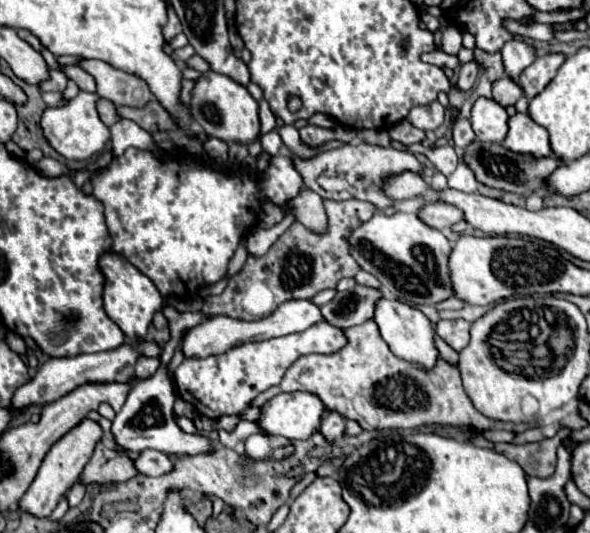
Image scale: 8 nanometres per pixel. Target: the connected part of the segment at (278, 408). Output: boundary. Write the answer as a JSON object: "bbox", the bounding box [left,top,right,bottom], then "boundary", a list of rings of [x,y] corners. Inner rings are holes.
{"bbox":[260,392,324,440],"boundary":[[[310,392],[278,394],[262,406],[260,426],[270,436],[282,436],[288,440],[310,438],[322,424],[324,404]]]}

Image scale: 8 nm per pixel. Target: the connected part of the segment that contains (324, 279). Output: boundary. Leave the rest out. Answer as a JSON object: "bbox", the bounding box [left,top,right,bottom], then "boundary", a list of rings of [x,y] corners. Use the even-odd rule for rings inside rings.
{"bbox":[202,198,396,320],"boundary":[[[356,198],[350,200],[324,200],[324,210],[328,216],[328,230],[324,234],[312,232],[300,222],[292,222],[290,228],[270,246],[264,256],[248,256],[244,268],[228,280],[220,298],[208,300],[202,306],[206,318],[230,316],[238,320],[260,320],[272,314],[282,302],[296,298],[312,298],[326,288],[336,288],[336,284],[346,276],[356,276],[360,264],[350,254],[352,232],[368,222],[374,214],[394,214],[396,208],[376,208],[370,202]]]}

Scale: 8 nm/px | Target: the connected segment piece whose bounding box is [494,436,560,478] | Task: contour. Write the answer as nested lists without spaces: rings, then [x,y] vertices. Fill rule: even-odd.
[[[554,436],[536,444],[522,444],[522,446],[502,442],[502,444],[494,444],[494,450],[518,462],[528,476],[548,478],[556,466],[558,446],[560,446],[560,436]]]

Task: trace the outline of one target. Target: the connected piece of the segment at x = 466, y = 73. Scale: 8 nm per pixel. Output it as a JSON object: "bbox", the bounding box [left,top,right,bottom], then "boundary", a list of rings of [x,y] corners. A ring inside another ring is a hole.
{"bbox":[456,62,480,90],"boundary":[[[468,62],[468,64],[462,64],[460,66],[460,72],[458,72],[458,82],[456,86],[462,88],[462,90],[470,90],[474,80],[476,80],[476,74],[480,70],[480,64],[478,62]]]}

